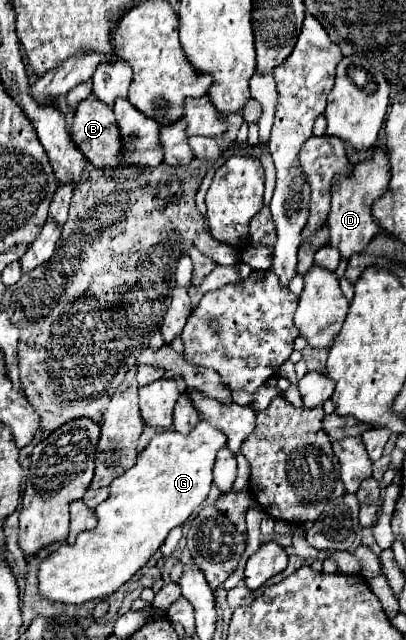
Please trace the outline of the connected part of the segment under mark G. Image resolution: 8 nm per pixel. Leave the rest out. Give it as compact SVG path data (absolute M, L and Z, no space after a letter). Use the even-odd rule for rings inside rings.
M199 420L199 424L189 434L181 434L177 430L157 432L147 444L147 448L137 456L135 464L109 484L109 498L95 508L97 528L81 532L73 546L61 544L61 548L51 552L41 562L39 594L49 602L83 604L87 600L105 598L117 592L159 550L169 530L175 526L183 526L189 516L207 500L213 482L213 464L217 452L225 446L225 434L219 428L213 428L207 420Z

